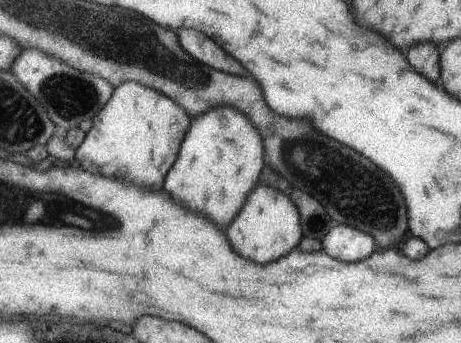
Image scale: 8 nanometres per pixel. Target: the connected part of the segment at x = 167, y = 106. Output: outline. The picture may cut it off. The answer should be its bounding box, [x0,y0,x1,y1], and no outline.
[74,81,190,187]

